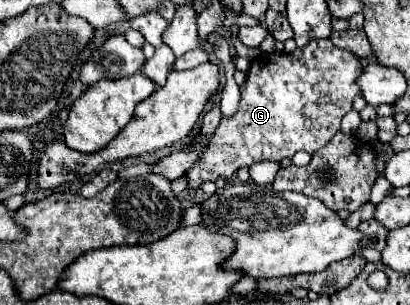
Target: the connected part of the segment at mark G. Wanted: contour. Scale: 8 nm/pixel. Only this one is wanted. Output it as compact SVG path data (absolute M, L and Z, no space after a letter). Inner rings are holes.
M311 39L307 47L295 53L261 53L251 61L247 83L241 89L239 111L233 117L223 117L215 129L207 151L199 157L197 165L187 171L189 187L199 189L203 181L217 181L219 177L229 179L237 169L251 167L259 161L281 161L293 157L297 151L315 153L319 151L341 127L343 115L353 107L353 99L361 95L357 79L363 73L363 65L357 55L347 49L339 49L331 39Z

